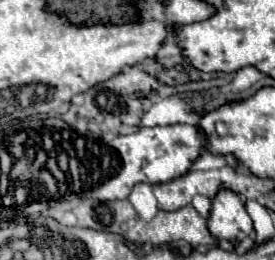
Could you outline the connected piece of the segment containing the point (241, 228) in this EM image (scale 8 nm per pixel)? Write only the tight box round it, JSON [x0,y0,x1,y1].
[207,189,253,239]

